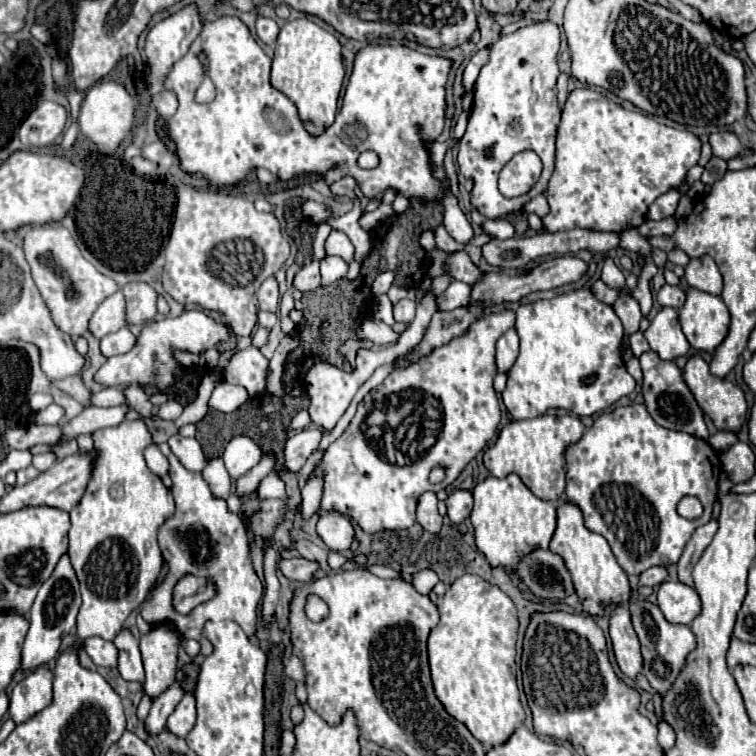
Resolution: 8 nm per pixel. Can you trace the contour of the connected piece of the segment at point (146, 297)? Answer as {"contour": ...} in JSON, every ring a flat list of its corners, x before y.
{"contour":[[128,283,122,289,126,297,126,325,144,325,156,317,156,291,148,283]]}

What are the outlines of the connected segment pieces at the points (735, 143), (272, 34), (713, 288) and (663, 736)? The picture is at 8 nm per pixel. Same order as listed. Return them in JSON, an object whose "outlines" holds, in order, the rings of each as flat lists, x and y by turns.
{"outlines":[[[728,131,712,133,710,135,710,145,712,145,712,155,720,157,724,161,734,159,742,151,738,137,734,133,728,133]],[[258,17,258,21,256,21,256,33,258,33,258,37,260,37,262,43,266,43,266,45,272,47,276,43,278,31,280,31,280,27,276,25,276,21,266,19,266,17]],[[710,255,690,259,690,263,684,267,684,279,688,281,688,285,692,285,700,291,706,291,712,295,722,293,722,275,720,275,714,259,710,259]],[[660,719,660,723,658,723,658,743,660,743,660,747,664,749,664,751,668,751,668,749,672,749,674,747,674,731,672,731,672,727,666,723,666,721,662,721]]]}

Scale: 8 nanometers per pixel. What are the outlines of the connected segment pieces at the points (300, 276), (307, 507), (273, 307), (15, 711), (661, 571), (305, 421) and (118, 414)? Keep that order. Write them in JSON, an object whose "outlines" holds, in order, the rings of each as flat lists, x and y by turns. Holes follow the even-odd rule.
{"outlines":[[[316,243,314,259,294,275,294,281,292,281,294,289,314,291,320,285,320,261,322,261,322,257,324,257,324,247,322,247,322,243]],[[312,477,312,479,306,481,306,485,302,489,302,507,300,507,300,513,302,513,304,521,308,521,318,511,320,499,322,499,322,479]],[[274,277,266,279,260,289,258,289,258,303,262,311,270,311,276,313,278,311,278,301,280,301,280,293,278,293,278,283]],[[38,667,12,689,8,713,14,723,24,723,50,703,52,703,52,671,46,667]],[[652,567,652,569,648,569,648,571,644,571,640,575,640,585,654,587,654,585,660,585,664,577,666,577,666,569,664,567]],[[302,409,300,413,296,413,296,415,294,415,294,419,290,421,290,425,286,427,286,433,300,431,300,429,304,429,304,427,308,427,308,425,310,425,310,415,308,415,308,411,306,411,306,409]],[[122,403,118,407,108,407,108,409,84,407,84,411,78,417,68,421,66,435,76,433,76,437,78,437,82,433,94,433,96,429,102,429,102,427,116,427,118,423,124,421,128,411,130,411,128,403],[70,423,74,423,74,425,70,425]]]}

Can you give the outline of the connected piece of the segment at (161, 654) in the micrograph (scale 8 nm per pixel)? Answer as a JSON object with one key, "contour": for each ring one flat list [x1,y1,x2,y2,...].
{"contour":[[156,625,154,631,140,637,142,663,146,671,142,689,148,697,156,699,176,681,178,643,178,633,166,625]]}

